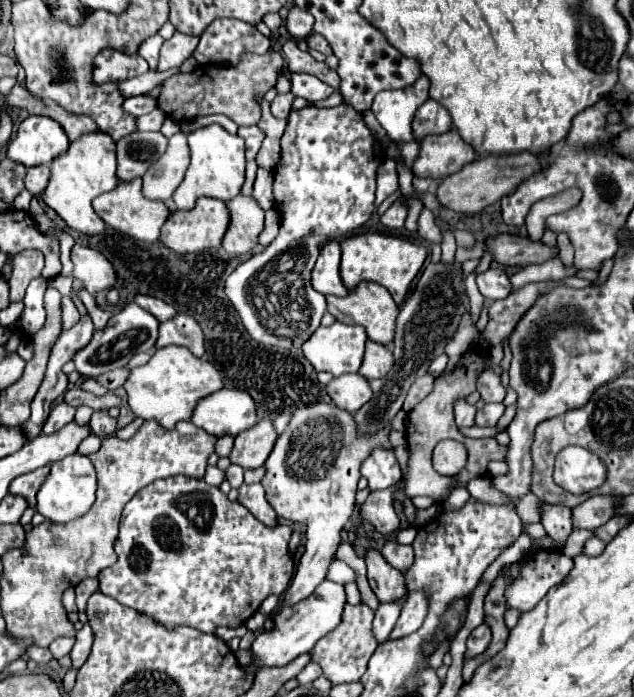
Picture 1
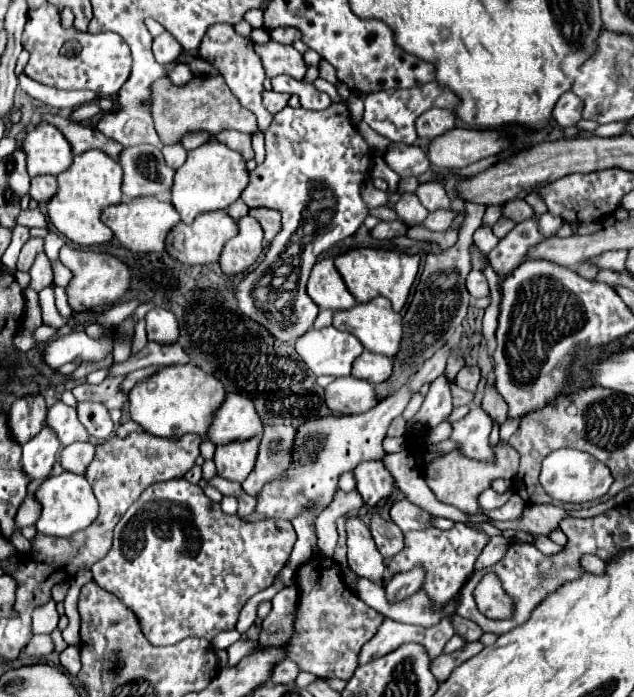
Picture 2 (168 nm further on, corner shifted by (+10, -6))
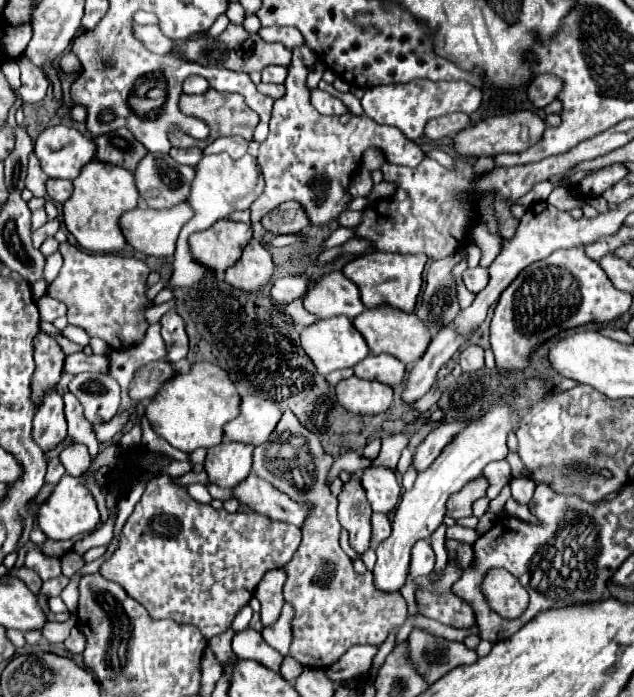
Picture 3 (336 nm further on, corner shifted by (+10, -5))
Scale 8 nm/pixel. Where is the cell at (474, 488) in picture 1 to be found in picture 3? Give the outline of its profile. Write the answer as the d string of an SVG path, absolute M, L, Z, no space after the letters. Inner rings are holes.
M505 459L501 462L488 464L483 470L483 475L486 476L489 483L486 496L488 496L490 500L494 500L494 498L500 494L502 486L509 484L512 479L510 465Z

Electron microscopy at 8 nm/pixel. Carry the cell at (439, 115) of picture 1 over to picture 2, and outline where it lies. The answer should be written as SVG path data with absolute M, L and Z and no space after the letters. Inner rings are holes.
M438 107L422 113L416 121L418 137L422 137L422 139L434 139L434 137L450 131L454 125L456 125L456 115L448 109L438 109Z

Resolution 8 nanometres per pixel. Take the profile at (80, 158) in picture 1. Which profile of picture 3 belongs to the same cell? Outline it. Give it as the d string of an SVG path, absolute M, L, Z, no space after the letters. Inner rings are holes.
M92 160L84 164L78 178L74 180L72 196L62 204L64 224L68 232L84 250L92 252L120 252L126 248L126 240L118 228L118 216L138 204L138 192L134 176L122 166Z

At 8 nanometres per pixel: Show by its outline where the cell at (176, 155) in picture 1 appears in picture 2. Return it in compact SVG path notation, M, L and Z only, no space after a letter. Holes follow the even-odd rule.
M182 145L164 147L164 149L162 149L162 153L164 153L164 159L166 159L166 163L168 163L170 167L174 167L174 169L178 169L180 165L184 165L184 161L186 161L186 155L188 155L188 151L186 151Z

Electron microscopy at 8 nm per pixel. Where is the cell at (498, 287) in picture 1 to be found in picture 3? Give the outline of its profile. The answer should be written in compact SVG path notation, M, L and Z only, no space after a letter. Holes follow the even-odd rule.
M478 266L478 268L468 268L468 270L462 274L462 280L464 280L464 286L466 286L470 292L478 294L478 292L488 284L488 268L482 268L482 266Z

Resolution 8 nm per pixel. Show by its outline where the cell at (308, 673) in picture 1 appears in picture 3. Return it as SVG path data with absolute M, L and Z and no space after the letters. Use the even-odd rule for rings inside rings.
M246 628L238 634L234 634L232 638L232 650L240 660L254 660L258 664L264 664L266 668L272 668L274 672L280 670L284 656L280 652L276 652L274 648L270 648L264 638L260 636L260 632Z

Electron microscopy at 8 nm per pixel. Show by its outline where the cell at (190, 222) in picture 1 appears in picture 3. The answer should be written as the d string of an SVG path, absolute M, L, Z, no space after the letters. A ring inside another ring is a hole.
M220 220L204 232L194 232L194 236L188 238L188 244L190 254L198 264L216 272L224 272L240 258L240 252L250 238L250 224Z

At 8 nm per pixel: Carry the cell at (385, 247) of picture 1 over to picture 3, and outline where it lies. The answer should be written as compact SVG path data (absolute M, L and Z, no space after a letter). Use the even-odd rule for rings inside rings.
M374 250L350 260L342 268L342 272L346 278L350 278L358 286L366 308L374 308L384 302L404 312L414 312L416 298L422 288L422 270L426 260L428 258L424 254L392 254L392 252Z

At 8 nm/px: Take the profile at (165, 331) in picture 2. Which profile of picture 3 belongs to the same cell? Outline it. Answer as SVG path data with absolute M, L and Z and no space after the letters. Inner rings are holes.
M168 310L162 316L160 326L162 326L160 334L166 342L166 358L164 360L170 364L176 364L182 358L186 358L186 354L188 354L188 336L184 332L184 322L174 310Z

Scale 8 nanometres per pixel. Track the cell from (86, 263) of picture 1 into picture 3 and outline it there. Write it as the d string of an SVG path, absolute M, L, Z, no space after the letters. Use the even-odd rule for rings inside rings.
M70 242L60 244L64 258L58 278L48 286L48 294L68 306L68 324L80 326L90 338L102 338L112 348L130 348L138 344L148 328L144 320L146 278L150 268L134 256L86 252Z

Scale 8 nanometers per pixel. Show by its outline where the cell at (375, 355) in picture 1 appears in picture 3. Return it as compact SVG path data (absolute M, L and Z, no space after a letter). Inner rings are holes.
M368 354L360 364L356 364L354 368L354 374L358 378L364 378L364 380L378 380L382 384L400 384L400 380L404 378L404 372L406 372L406 366L392 358L390 354Z

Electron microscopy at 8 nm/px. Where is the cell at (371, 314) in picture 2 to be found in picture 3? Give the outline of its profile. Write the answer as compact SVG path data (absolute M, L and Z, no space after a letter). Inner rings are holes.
M380 304L376 308L366 308L362 314L358 314L352 320L352 324L364 336L372 354L390 354L404 364L416 362L424 354L424 348L428 348L430 338L432 338L428 328L420 324L416 314L408 314L408 312L396 310L394 306L386 306L386 304L384 306ZM400 352L414 352L414 356L400 356Z

